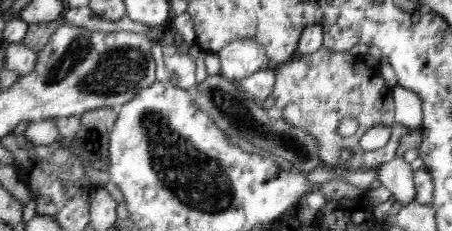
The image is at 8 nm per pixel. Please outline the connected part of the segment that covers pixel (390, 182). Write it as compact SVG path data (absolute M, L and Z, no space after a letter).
M396 156L392 161L377 165L375 169L379 183L387 187L402 206L413 202L416 193L413 178L415 172L412 165L405 162L404 156Z

